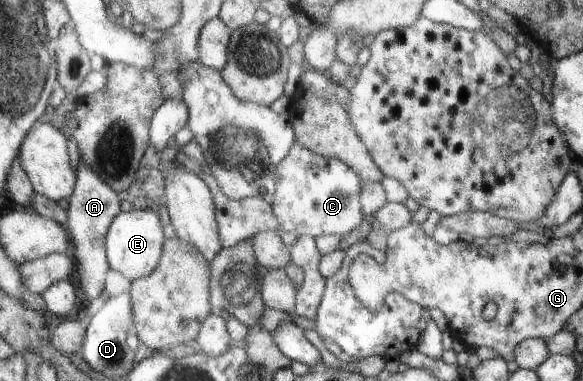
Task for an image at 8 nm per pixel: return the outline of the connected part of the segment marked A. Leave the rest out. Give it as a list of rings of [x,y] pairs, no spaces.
[[[83,160],[78,177],[75,193],[70,199],[67,225],[70,228],[70,239],[76,248],[76,272],[79,274],[81,288],[87,300],[91,301],[101,298],[106,292],[106,279],[112,268],[107,251],[107,236],[118,215],[123,213],[123,202],[118,193],[91,166],[84,164]]]

